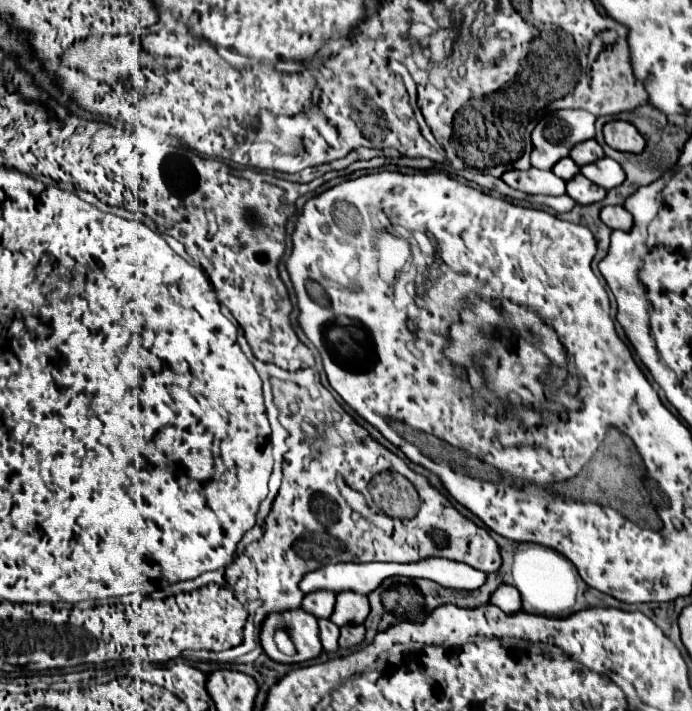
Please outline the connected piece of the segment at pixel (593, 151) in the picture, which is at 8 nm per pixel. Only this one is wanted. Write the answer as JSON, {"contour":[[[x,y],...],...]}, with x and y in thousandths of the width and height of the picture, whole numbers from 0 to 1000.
{"contour":[[[850,195],[850,198],[835,201],[832,207],[827,207],[824,221],[829,224],[829,229],[832,229],[835,235],[841,235],[841,232],[858,229],[861,224],[870,224],[870,221],[873,221],[873,212],[870,212],[870,207],[867,207],[858,195]]]}

